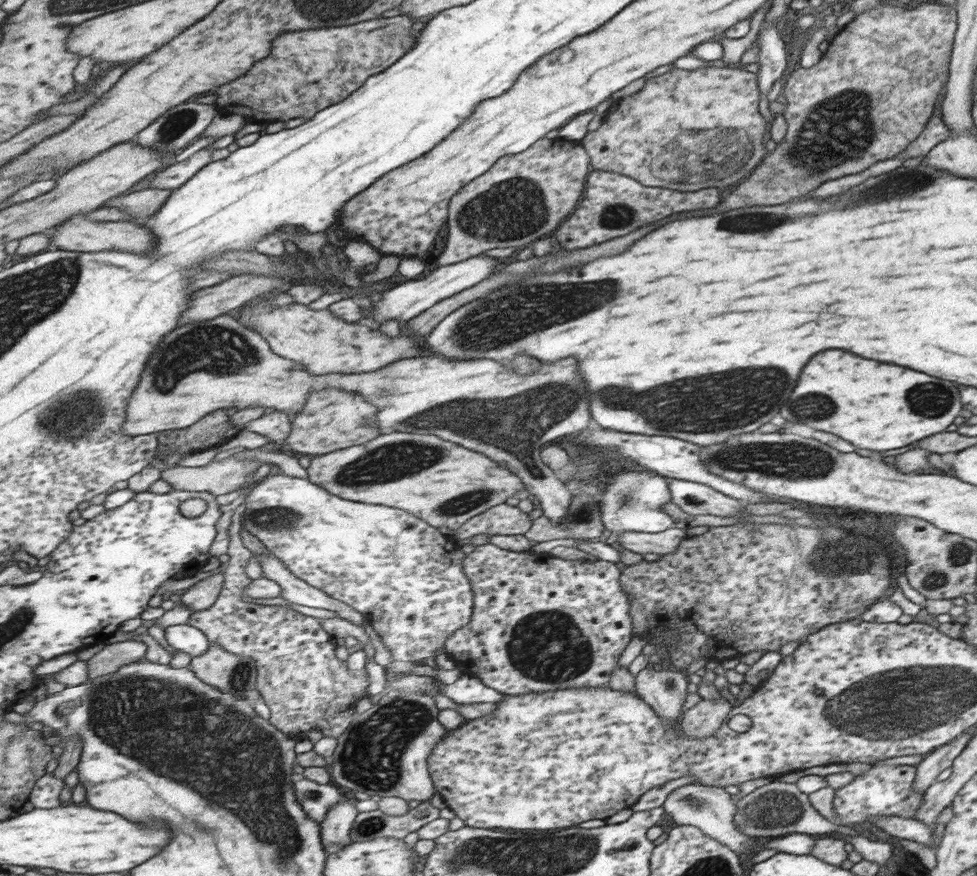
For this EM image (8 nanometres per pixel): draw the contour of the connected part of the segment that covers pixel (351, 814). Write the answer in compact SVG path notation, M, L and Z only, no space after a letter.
M344 798L330 809L322 824L326 850L330 855L352 843L349 832L358 814L354 799Z

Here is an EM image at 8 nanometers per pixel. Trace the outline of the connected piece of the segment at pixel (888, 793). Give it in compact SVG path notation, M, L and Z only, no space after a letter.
M880 765L871 767L844 787L835 790L833 800L837 820L834 824L860 824L863 828L874 825L876 819L899 816L912 819L921 805L925 790L913 790L916 784L917 767L902 765Z

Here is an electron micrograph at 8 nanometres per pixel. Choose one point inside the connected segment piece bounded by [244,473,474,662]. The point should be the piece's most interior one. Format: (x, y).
(400, 573)

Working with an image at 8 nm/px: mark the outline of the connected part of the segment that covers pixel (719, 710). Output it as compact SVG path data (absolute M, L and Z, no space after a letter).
M725 698L715 700L702 699L699 703L688 709L681 719L681 730L687 736L703 738L717 732L729 717L728 712L733 706Z

